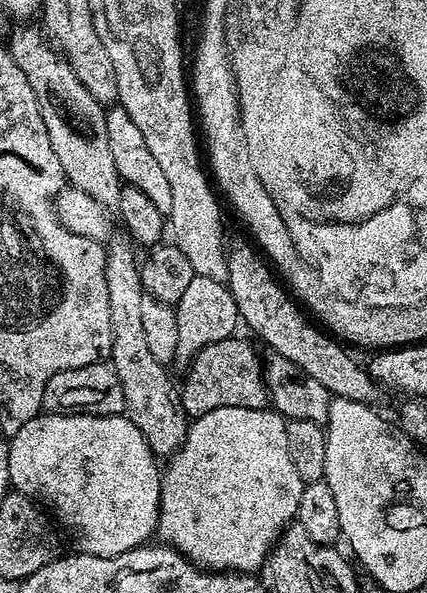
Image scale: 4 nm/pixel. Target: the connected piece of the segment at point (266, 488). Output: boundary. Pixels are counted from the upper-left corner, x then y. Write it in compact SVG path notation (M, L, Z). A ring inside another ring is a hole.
M215 408L203 416L192 419L181 447L168 459L169 467L164 467L161 475L161 495L159 496L159 516L157 517L156 537L164 545L172 546L184 558L188 558L202 570L214 572L257 572L266 565L267 559L277 539L289 529L296 519L299 508L299 496L303 492L305 483L301 481L299 472L295 472L295 464L291 464L291 456L287 456L287 432L285 431L286 419L282 418L276 410L266 408Z

